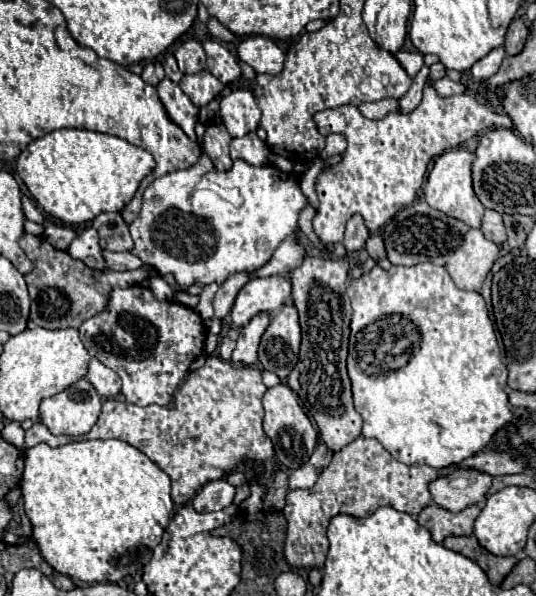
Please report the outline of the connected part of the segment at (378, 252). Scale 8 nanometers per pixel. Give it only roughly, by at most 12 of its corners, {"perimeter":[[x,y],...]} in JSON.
{"perimeter":[[379,235],[367,239],[369,257],[379,261],[385,257],[383,239]]}

